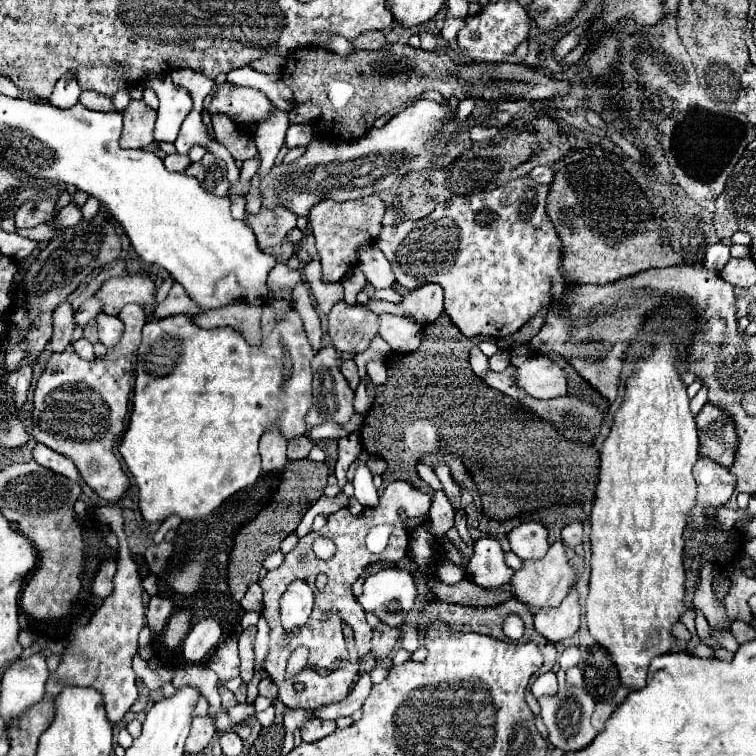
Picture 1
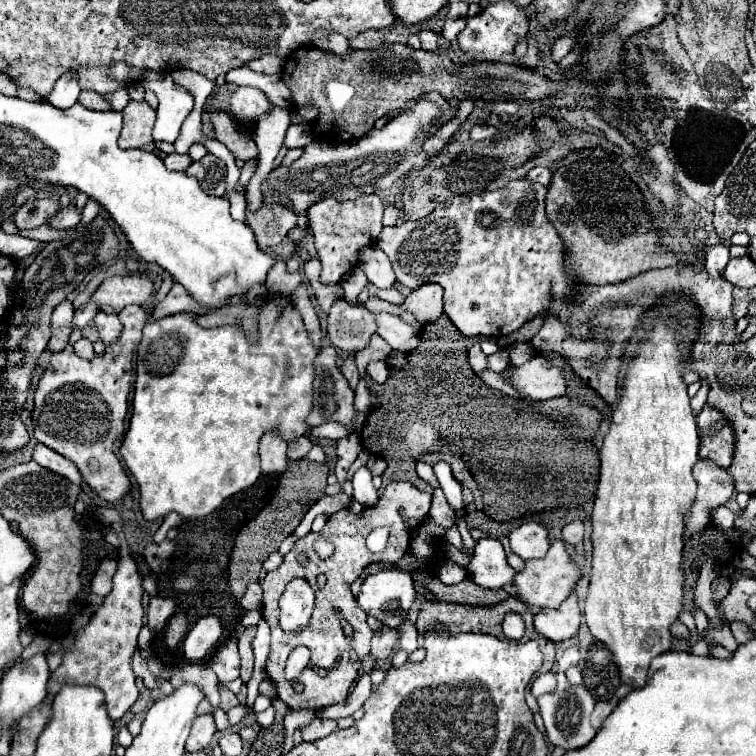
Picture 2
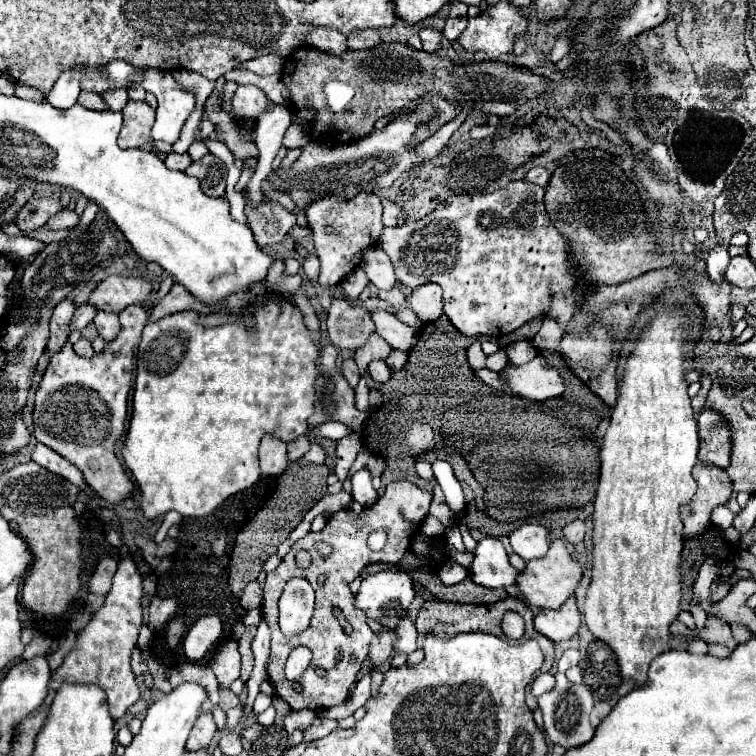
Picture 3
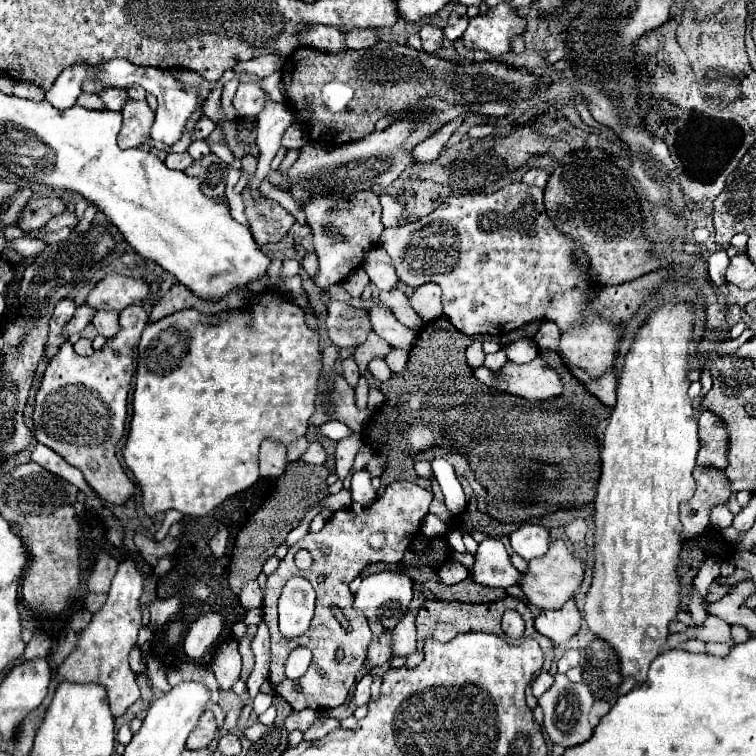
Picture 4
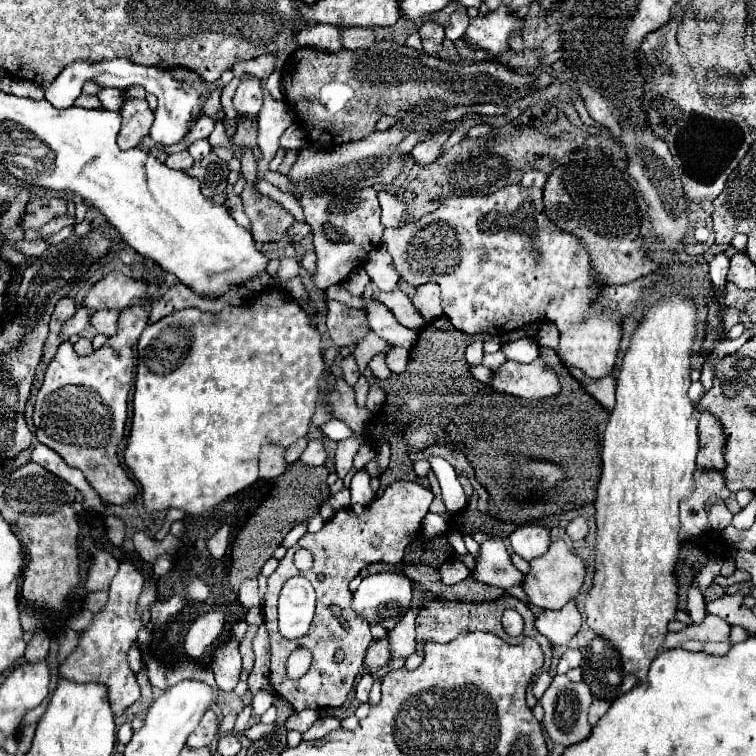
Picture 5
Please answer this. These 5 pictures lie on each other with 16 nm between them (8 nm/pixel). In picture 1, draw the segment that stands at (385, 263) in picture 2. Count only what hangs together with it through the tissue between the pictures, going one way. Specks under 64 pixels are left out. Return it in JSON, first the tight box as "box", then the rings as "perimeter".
{"box":[358,244,396,288],"perimeter":[[[372,244],[372,248],[362,248],[358,268],[366,274],[368,282],[376,288],[392,288],[392,284],[396,282],[386,254],[376,244]]]}

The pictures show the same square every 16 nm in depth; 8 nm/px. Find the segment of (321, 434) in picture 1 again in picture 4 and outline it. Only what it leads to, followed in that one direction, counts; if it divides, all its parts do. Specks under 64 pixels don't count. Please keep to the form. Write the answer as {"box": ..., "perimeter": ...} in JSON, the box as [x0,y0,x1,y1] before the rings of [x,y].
{"box":[318,420,352,440],"perimeter":[[[330,420],[330,422],[322,424],[318,430],[320,430],[322,436],[326,436],[330,440],[342,440],[342,438],[352,436],[352,430],[344,422],[340,422],[340,420]]]}

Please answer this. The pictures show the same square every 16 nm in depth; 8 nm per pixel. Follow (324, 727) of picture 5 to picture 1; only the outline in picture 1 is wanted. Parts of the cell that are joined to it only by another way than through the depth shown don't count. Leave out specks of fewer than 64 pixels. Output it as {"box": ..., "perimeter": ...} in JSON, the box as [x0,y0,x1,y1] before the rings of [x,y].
{"box":[300,718,336,742],"perimeter":[[[312,718],[306,726],[300,728],[302,732],[302,740],[304,742],[316,742],[328,734],[332,734],[336,730],[336,722],[334,720],[320,720],[320,718]]]}

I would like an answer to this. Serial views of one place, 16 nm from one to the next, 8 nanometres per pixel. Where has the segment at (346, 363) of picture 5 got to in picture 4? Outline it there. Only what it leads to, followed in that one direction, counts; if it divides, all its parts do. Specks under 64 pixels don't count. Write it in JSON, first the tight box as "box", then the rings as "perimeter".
{"box":[342,356,360,386],"perimeter":[[[348,356],[346,360],[342,360],[342,372],[344,372],[344,378],[350,386],[356,386],[358,378],[360,378],[360,372],[358,372],[358,366],[354,362],[352,356]]]}

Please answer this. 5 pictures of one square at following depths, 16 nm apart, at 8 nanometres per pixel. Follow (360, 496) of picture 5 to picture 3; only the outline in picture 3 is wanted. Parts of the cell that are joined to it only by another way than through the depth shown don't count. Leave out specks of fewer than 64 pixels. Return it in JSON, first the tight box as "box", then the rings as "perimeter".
{"box":[352,468,376,506],"perimeter":[[[366,468],[358,470],[352,476],[352,500],[360,502],[362,506],[370,506],[372,502],[376,502],[376,490],[372,488],[372,476]]]}

